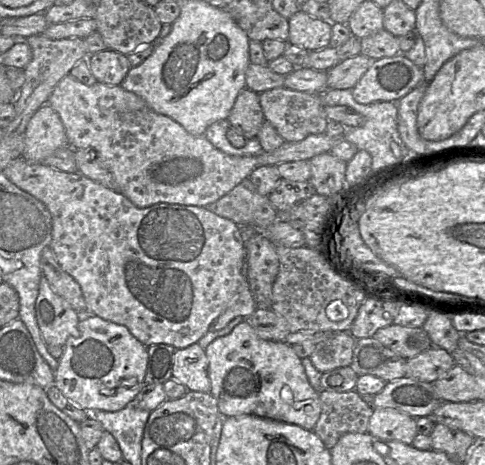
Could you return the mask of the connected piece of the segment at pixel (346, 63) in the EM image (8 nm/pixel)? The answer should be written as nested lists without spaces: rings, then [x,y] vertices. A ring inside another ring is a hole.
[[[363,54],[340,61],[327,71],[328,89],[352,89],[374,61]]]

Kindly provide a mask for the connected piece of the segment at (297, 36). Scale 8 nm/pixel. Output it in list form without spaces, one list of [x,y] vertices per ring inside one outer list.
[[[299,9],[288,19],[288,24],[288,43],[308,52],[330,46],[332,23],[329,20],[312,17]]]

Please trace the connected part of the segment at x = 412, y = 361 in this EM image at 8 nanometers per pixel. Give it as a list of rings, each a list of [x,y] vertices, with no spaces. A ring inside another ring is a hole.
[[[432,346],[417,356],[406,359],[405,377],[432,383],[455,364],[451,353],[441,347]]]

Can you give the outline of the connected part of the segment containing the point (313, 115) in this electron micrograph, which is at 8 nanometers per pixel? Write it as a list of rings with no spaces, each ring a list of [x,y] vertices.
[[[285,87],[274,88],[259,94],[259,102],[265,117],[286,142],[298,142],[309,135],[326,132],[327,117],[320,93],[301,92]]]

